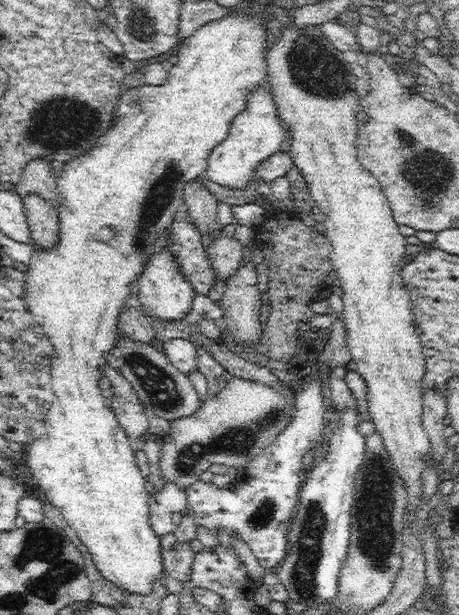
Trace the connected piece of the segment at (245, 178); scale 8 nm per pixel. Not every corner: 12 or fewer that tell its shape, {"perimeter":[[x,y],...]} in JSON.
{"perimeter":[[266,81],[208,155],[206,175],[244,189],[288,136]]}

